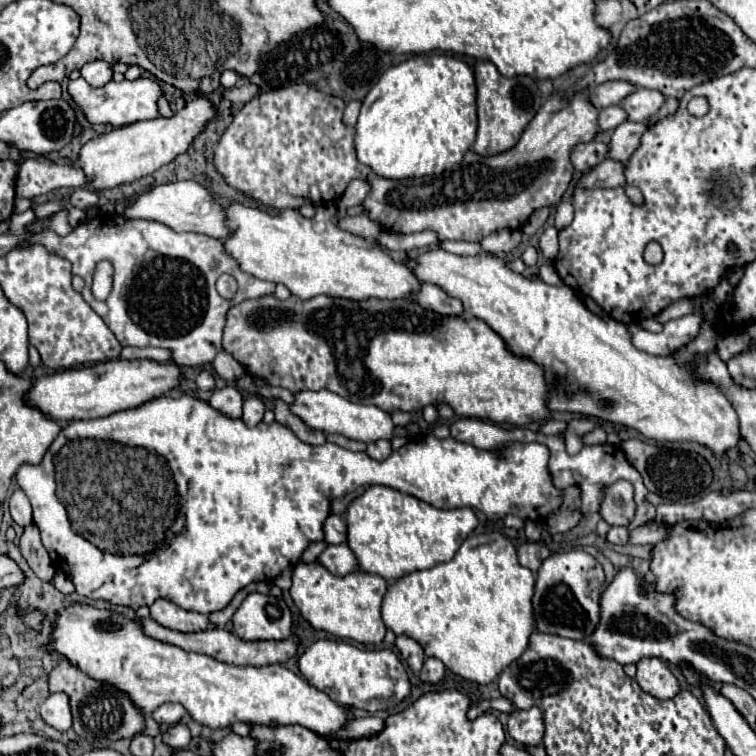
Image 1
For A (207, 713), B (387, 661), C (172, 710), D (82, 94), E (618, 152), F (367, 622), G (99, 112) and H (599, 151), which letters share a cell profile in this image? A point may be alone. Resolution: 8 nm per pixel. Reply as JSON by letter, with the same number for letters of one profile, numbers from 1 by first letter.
{"A":1,"B":2,"C":3,"D":4,"E":5,"F":6,"G":4,"H":7}

